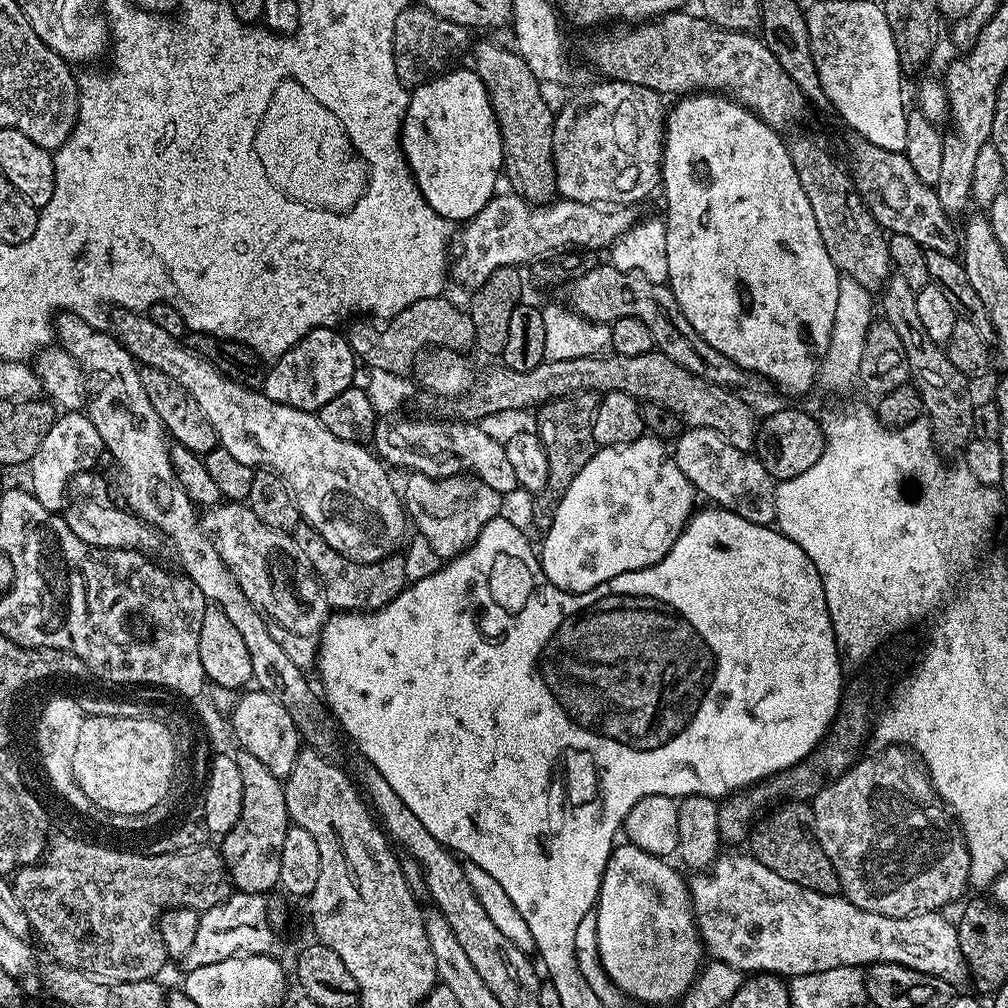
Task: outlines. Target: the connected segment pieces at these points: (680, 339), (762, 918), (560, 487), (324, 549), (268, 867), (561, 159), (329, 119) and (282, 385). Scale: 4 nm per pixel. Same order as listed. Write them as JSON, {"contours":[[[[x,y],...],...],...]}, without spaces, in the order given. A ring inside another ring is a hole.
{"contours":[[[[600,262],[588,272],[579,273],[571,284],[567,303],[578,315],[594,323],[609,325],[618,318],[638,318],[650,326],[650,334],[654,334],[658,351],[678,362],[678,366],[690,370],[690,374],[698,374],[698,378],[706,378],[712,384],[733,390],[749,383],[748,371],[730,362],[726,354],[718,354],[718,350],[714,350],[714,346],[710,346],[710,342],[703,340],[698,330],[686,322],[667,283],[650,282],[650,278],[641,272],[618,270],[611,262]]],[[[751,854],[716,857],[711,868],[690,880],[692,916],[700,931],[700,942],[711,959],[726,962],[742,974],[775,974],[781,978],[805,976],[811,972],[854,968],[882,962],[894,962],[926,974],[934,974],[953,986],[969,979],[968,964],[958,946],[956,924],[940,912],[923,912],[906,918],[870,914],[845,900],[843,895],[824,896],[780,878]]],[[[576,392],[566,398],[551,400],[549,404],[540,405],[535,413],[535,431],[540,437],[542,446],[546,450],[548,463],[548,484],[543,492],[535,493],[532,504],[532,520],[546,530],[554,522],[554,514],[562,494],[570,490],[570,482],[578,478],[578,470],[590,462],[598,447],[594,438],[594,414],[600,404],[600,396],[594,392]]],[[[303,522],[297,524],[294,539],[298,550],[306,554],[310,566],[315,570],[324,594],[325,605],[329,609],[370,612],[398,598],[398,594],[409,583],[408,564],[400,554],[387,556],[373,564],[359,564],[334,551],[325,540],[317,537],[316,531],[309,524]]],[[[240,750],[235,753],[238,771],[242,773],[242,814],[238,822],[219,841],[218,851],[224,860],[231,887],[237,892],[268,894],[280,883],[282,841],[290,826],[286,810],[286,794],[281,777],[270,774],[254,754]]],[[[605,79],[604,84],[598,82],[589,83],[581,87],[582,90],[577,96],[572,96],[555,113],[552,121],[552,161],[556,171],[556,191],[563,199],[582,202],[583,204],[599,204],[607,206],[610,204],[619,204],[621,206],[632,206],[637,202],[635,200],[644,200],[652,191],[661,187],[660,183],[660,161],[664,158],[664,126],[666,123],[666,104],[662,101],[661,93],[650,90],[646,86],[638,86],[630,82],[621,80]]],[[[286,74],[282,76],[274,88],[270,90],[268,102],[262,110],[262,114],[256,118],[254,126],[254,138],[260,152],[260,158],[264,160],[264,166],[268,168],[270,176],[280,184],[284,202],[306,206],[314,212],[330,214],[332,208],[346,208],[350,206],[360,190],[370,190],[374,182],[376,166],[366,158],[366,154],[358,148],[352,134],[348,132],[342,118],[330,108],[328,102],[322,102],[316,98],[296,76]]],[[[335,327],[310,330],[282,358],[271,361],[264,374],[263,394],[274,403],[282,406],[294,406],[294,410],[319,413],[330,398],[342,394],[342,390],[353,387],[352,375],[356,372],[358,357],[348,345],[348,337]]]]}

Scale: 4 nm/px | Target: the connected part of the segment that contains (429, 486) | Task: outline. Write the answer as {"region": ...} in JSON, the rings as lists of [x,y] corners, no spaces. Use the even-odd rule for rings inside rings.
{"region":[[[414,472],[407,478],[409,480],[404,488],[402,484],[402,499],[407,515],[414,528],[424,535],[429,550],[441,556],[441,561],[447,562],[466,551],[476,541],[478,534],[482,534],[482,526],[501,515],[501,493],[490,490],[486,482],[471,474],[444,476],[434,480],[431,476]]]}

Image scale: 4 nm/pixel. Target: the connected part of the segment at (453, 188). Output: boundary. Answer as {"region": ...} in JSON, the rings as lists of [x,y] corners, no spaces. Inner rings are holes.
{"region":[[[460,67],[411,89],[400,131],[400,148],[422,198],[453,222],[474,219],[492,201],[504,167],[502,134],[486,86],[471,67]]]}

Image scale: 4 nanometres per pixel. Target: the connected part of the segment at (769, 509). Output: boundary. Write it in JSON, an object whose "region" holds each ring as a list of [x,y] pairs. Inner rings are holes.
{"region":[[[685,427],[674,441],[674,455],[678,470],[690,478],[697,493],[704,496],[717,508],[738,514],[746,522],[771,525],[776,519],[775,494],[777,481],[762,466],[762,462],[752,452],[738,450],[730,446],[722,434],[705,428]]]}

